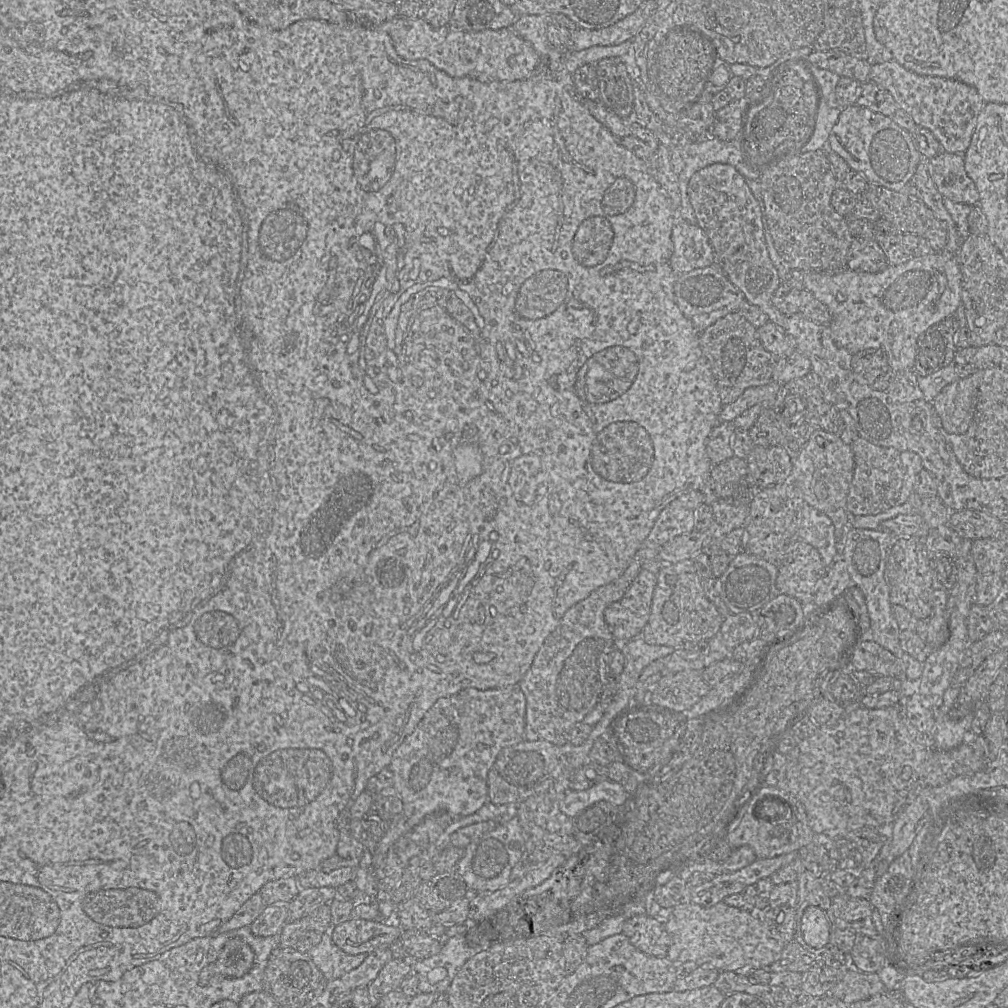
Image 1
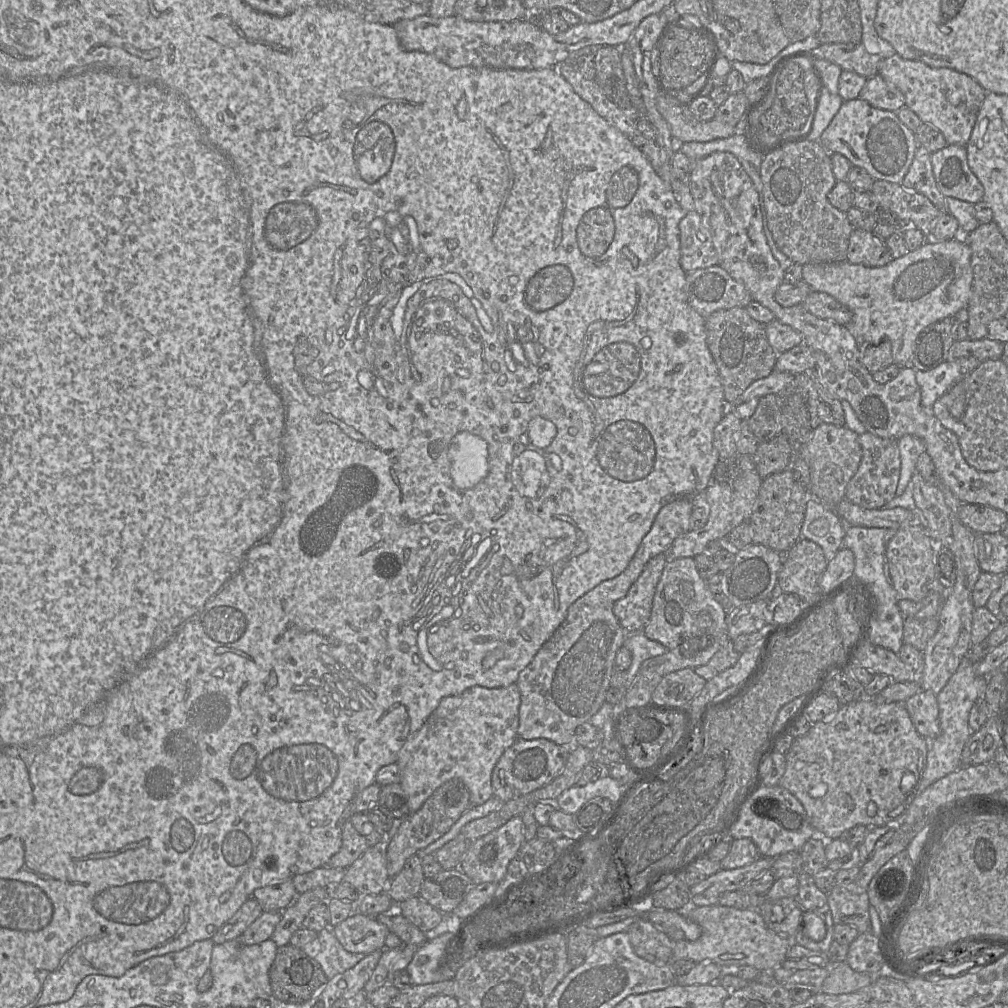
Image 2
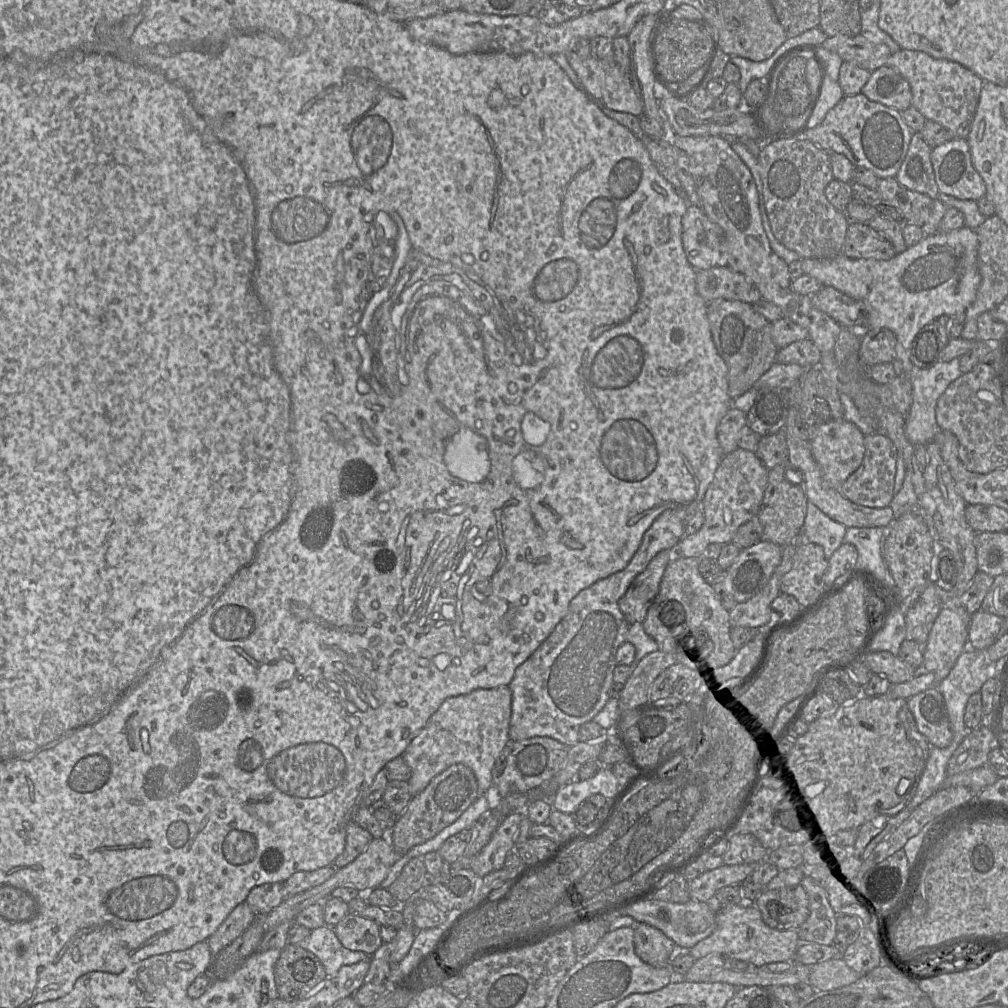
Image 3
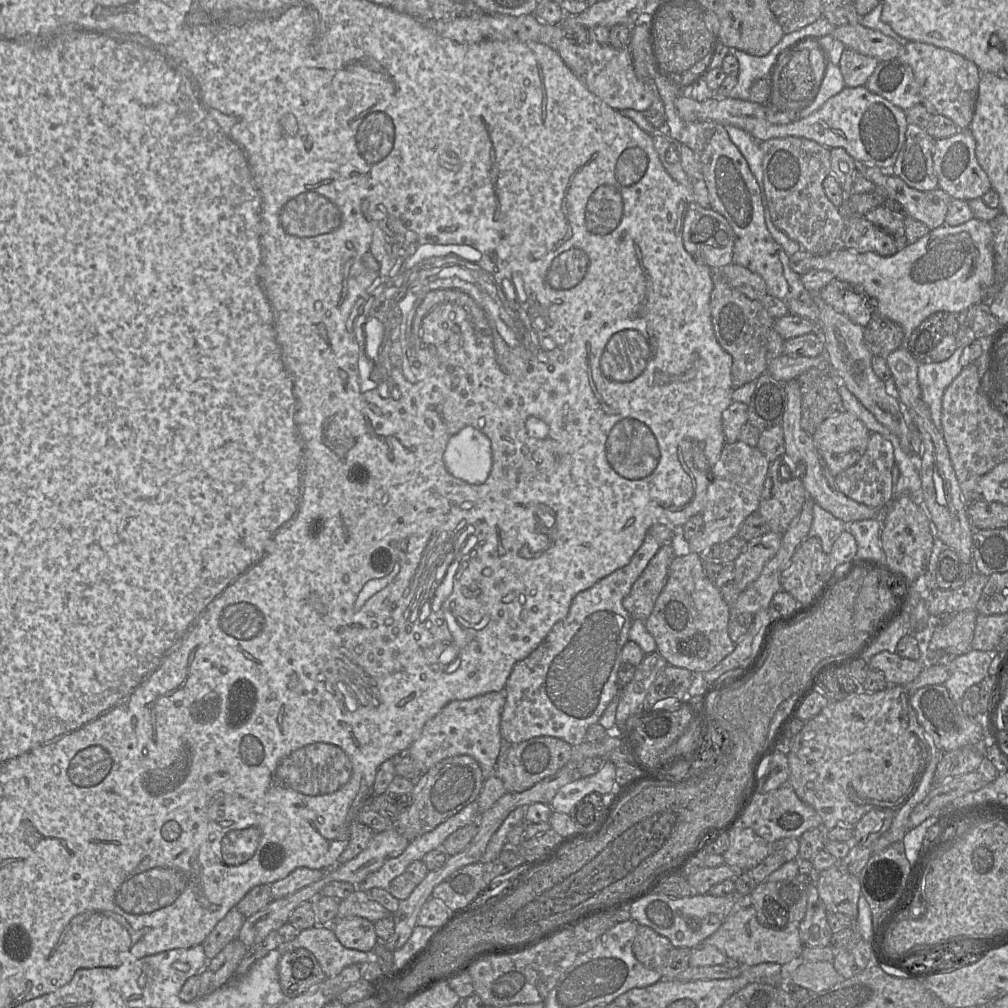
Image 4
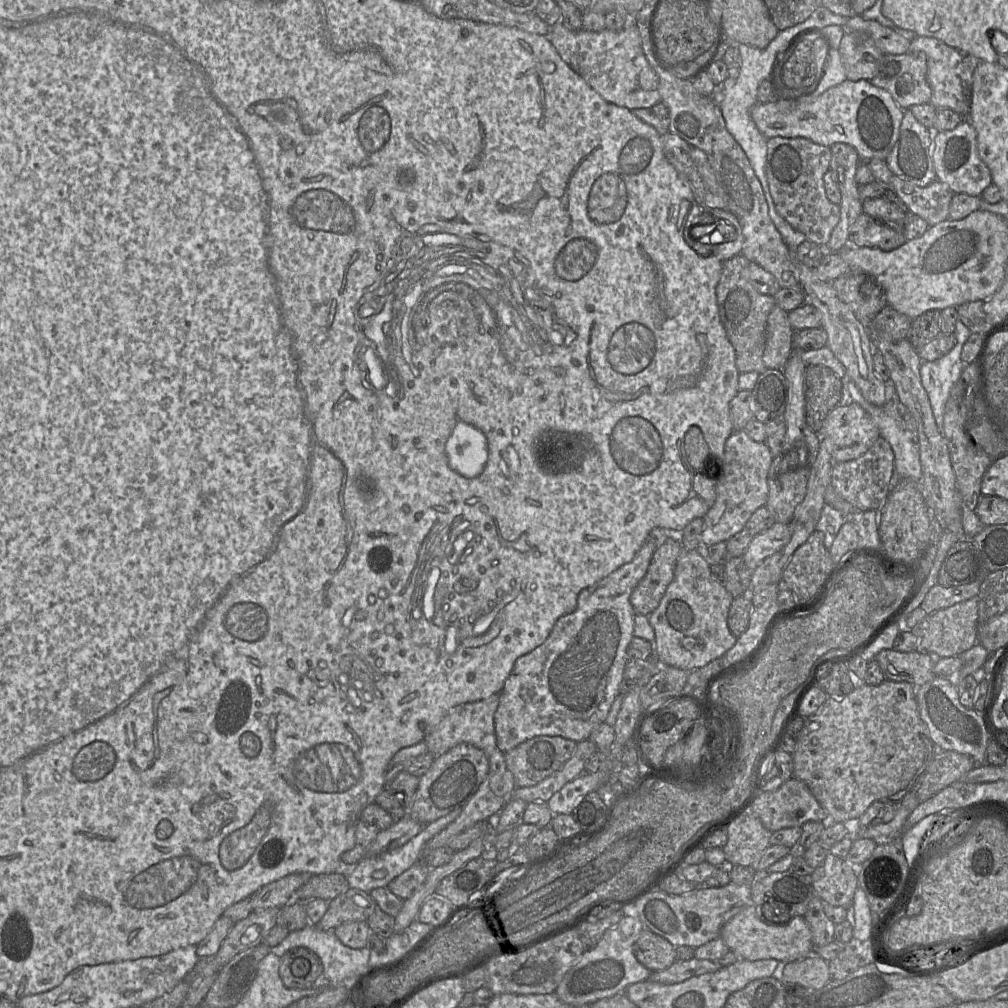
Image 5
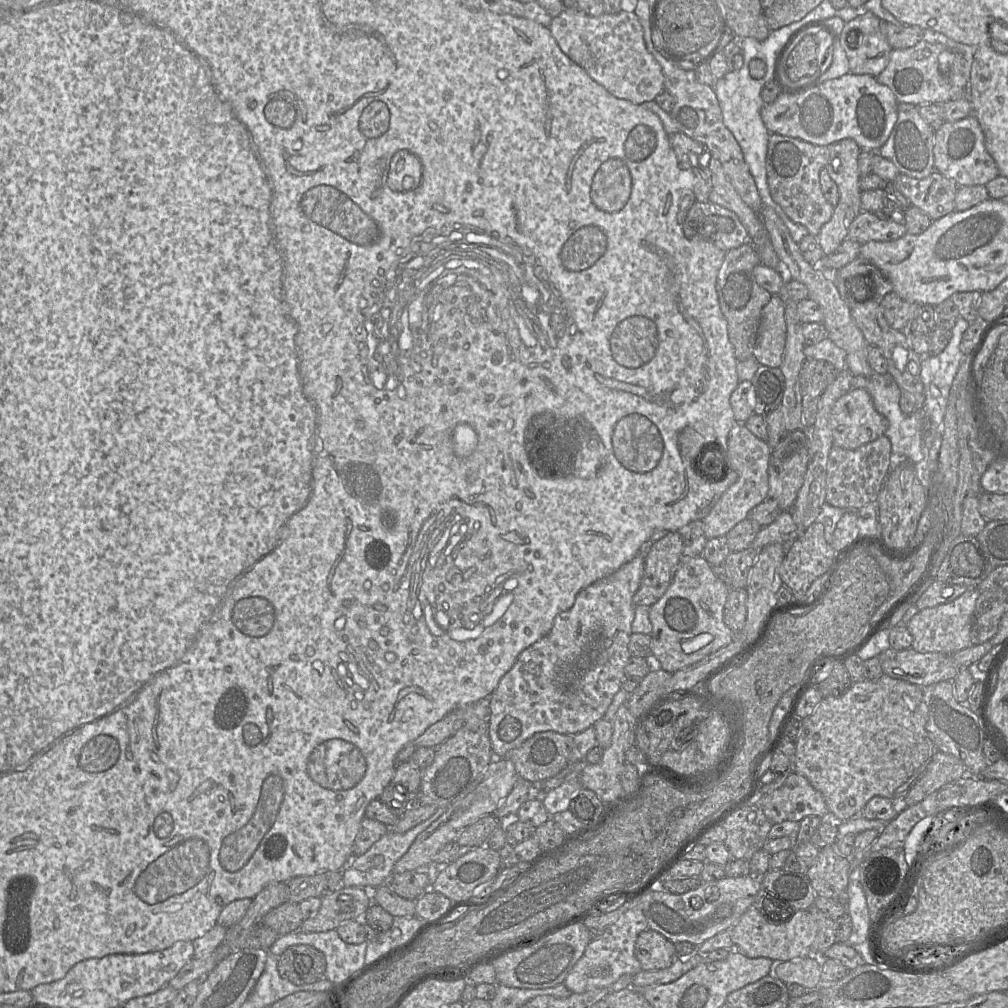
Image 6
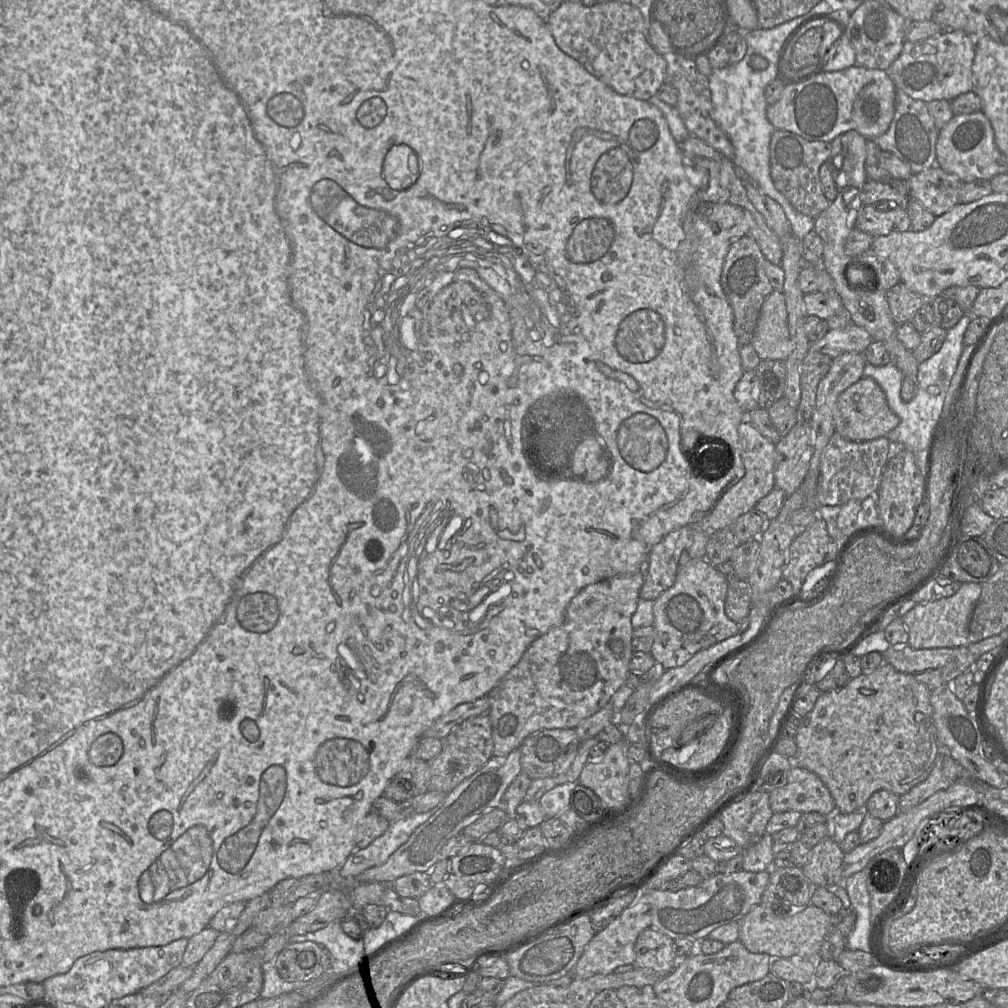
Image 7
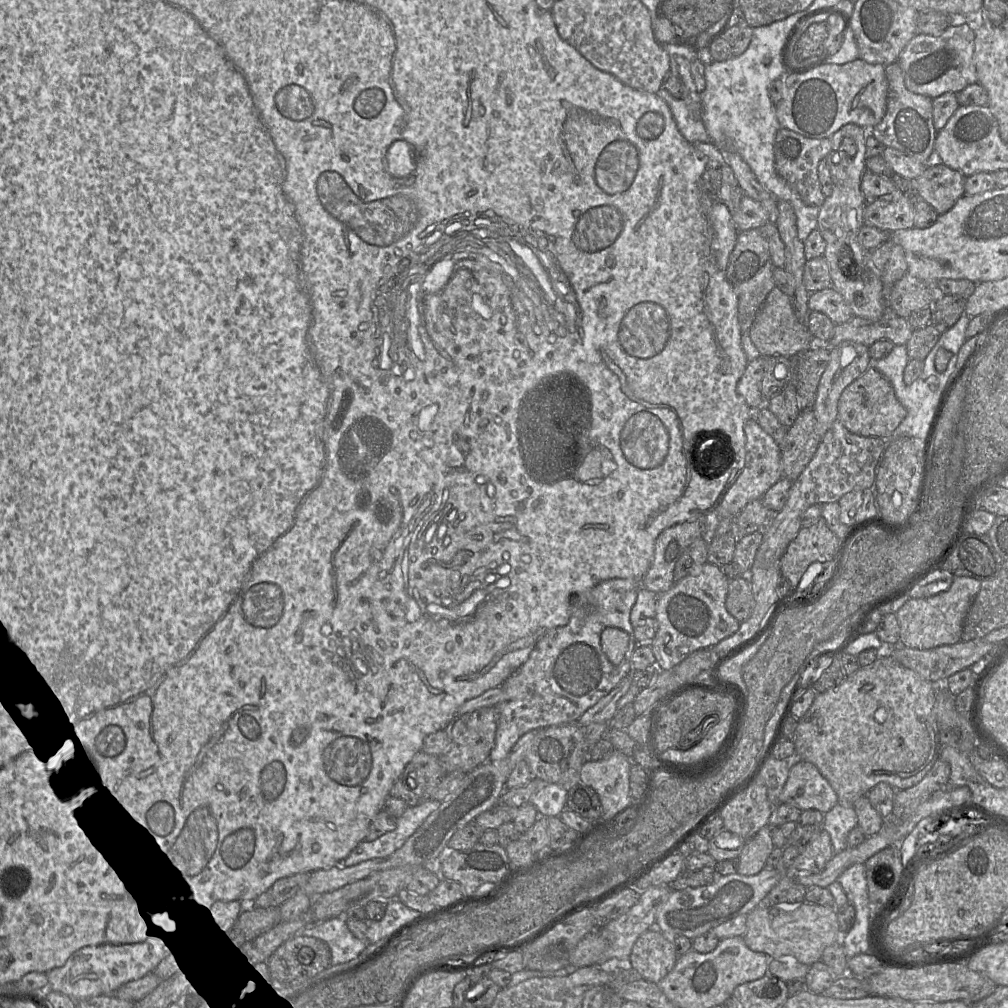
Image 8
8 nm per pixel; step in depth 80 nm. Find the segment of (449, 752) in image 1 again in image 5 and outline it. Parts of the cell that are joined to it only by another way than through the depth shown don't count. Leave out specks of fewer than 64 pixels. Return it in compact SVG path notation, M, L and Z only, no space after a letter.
M493 694L480 701L468 702L453 707L423 739L427 746L427 752L436 758L457 744L469 743L483 750L491 763L497 763L499 751L496 743L494 715L498 704L499 694Z

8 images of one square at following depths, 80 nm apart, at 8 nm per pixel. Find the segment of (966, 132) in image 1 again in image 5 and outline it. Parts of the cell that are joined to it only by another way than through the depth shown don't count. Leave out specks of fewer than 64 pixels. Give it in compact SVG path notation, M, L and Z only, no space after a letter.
M917 36L913 39L906 53L919 52L925 53L927 60L927 81L932 91L929 104L937 110L951 109L967 118L971 106L973 73L980 61L964 50L927 36Z

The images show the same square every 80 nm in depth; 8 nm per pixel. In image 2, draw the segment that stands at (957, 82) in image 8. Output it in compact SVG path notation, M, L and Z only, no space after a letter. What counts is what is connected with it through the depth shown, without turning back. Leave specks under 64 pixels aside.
M878 73L868 78L858 98L865 100L875 108L893 112L905 106L902 92L886 82Z

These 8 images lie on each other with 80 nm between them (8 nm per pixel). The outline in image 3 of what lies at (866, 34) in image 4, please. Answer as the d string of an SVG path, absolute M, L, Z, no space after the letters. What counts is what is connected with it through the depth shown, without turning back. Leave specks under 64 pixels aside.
M861 33L853 37L843 34L828 37L820 46L837 53L843 61L853 63L870 72L886 65L891 56L887 45L873 43Z

